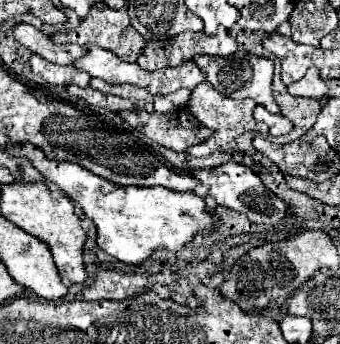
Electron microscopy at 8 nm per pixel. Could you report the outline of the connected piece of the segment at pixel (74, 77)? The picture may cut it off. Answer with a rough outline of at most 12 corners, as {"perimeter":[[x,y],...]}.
{"perimeter":[[38,54],[30,56],[36,76],[56,86],[76,84],[86,88],[90,74],[74,66],[46,62]]}

